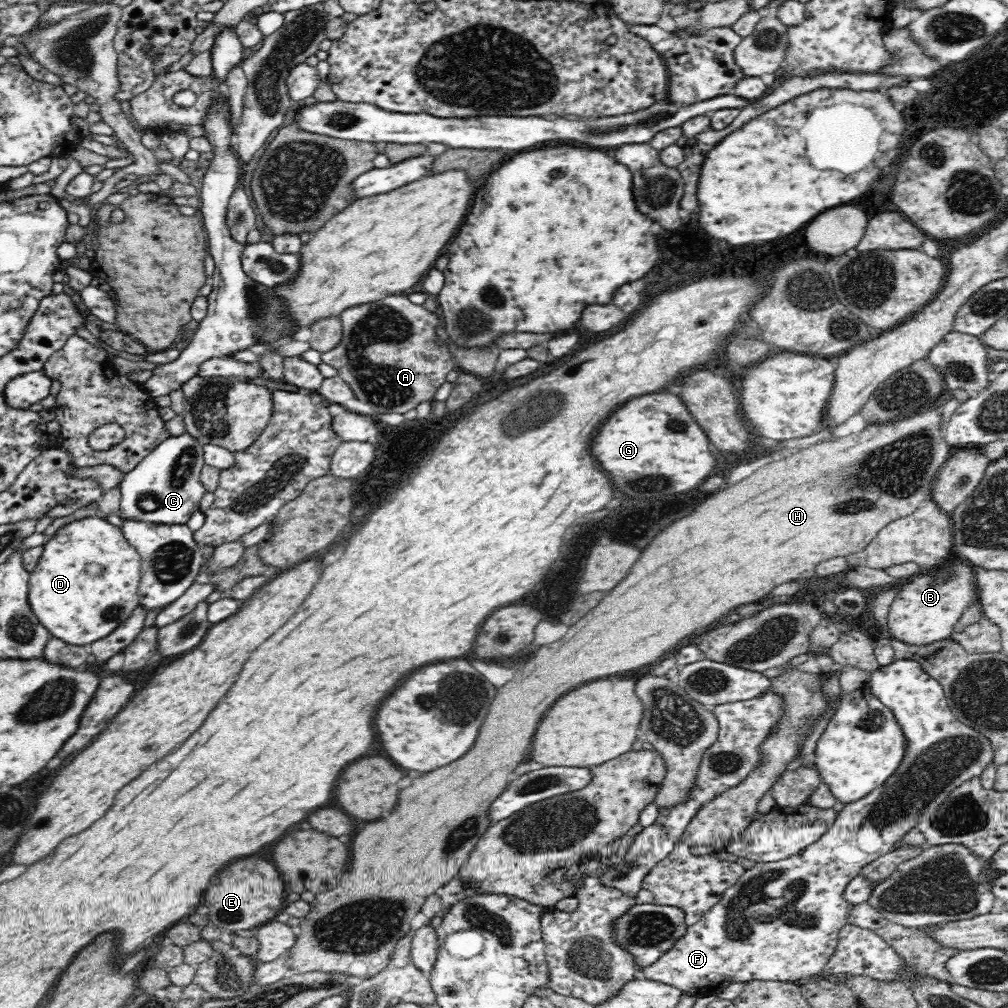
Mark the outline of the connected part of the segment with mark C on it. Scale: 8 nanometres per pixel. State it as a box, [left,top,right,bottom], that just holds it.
[119,432,207,524]

